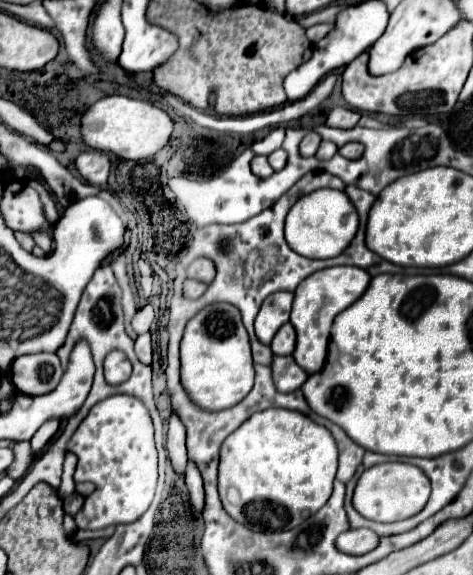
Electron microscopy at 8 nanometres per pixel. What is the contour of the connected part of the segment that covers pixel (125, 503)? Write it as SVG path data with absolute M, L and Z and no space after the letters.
M115 394L97 402L67 442L67 452L79 458L73 476L75 482L93 482L97 486L73 516L77 528L101 530L131 524L147 512L157 486L157 450L149 410L139 398Z

